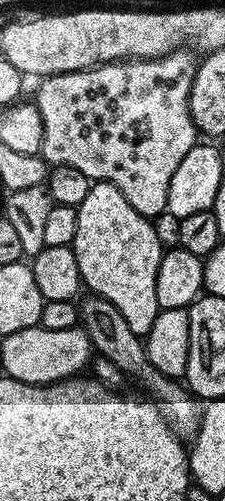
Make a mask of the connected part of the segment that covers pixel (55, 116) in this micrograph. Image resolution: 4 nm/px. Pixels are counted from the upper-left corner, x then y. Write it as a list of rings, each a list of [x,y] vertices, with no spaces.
[[[179,50],[151,60],[114,60],[110,64],[100,64],[97,68],[85,68],[79,72],[65,72],[45,77],[39,83],[42,85],[39,86],[38,97],[36,97],[40,119],[44,122],[44,142],[40,153],[42,159],[46,161],[47,165],[56,168],[72,166],[74,169],[80,170],[80,174],[84,174],[92,182],[116,186],[116,190],[120,190],[120,194],[124,194],[124,198],[128,198],[128,206],[132,206],[132,210],[136,210],[141,216],[153,218],[165,212],[172,174],[176,174],[176,166],[180,166],[180,162],[184,162],[184,154],[188,154],[188,150],[192,150],[196,143],[196,129],[190,117],[190,91],[196,67],[194,56],[193,51]]]

